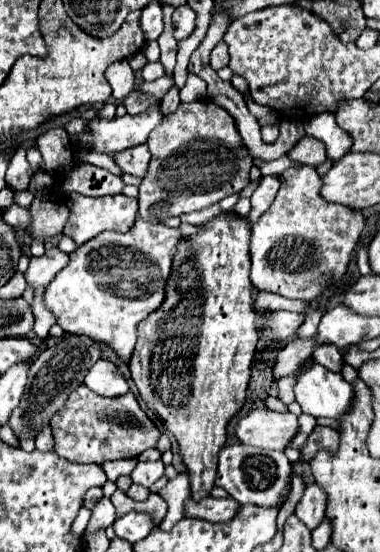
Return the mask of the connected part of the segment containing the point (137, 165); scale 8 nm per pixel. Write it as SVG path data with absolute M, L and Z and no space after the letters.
M141 144L141 146L129 148L129 150L125 150L125 152L119 152L119 154L111 156L111 158L117 162L117 166L119 166L123 172L143 178L145 172L147 172L151 154L149 154L147 144Z

